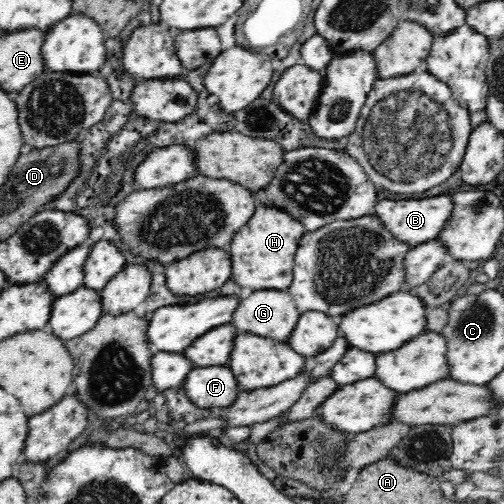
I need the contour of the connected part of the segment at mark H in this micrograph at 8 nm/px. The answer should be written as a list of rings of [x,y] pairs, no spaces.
[[[258,206],[256,214],[238,230],[227,248],[232,259],[234,282],[241,288],[247,287],[253,291],[287,291],[294,277],[294,254],[304,234],[304,223],[292,214],[274,206]]]

